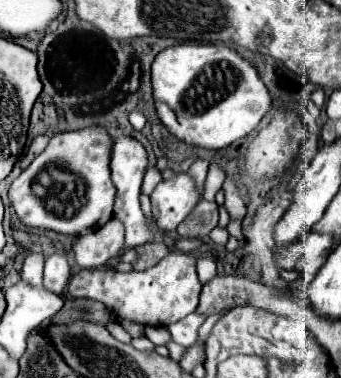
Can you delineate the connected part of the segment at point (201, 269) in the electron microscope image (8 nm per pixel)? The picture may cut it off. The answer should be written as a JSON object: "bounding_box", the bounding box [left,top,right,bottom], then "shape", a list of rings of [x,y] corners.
{"bounding_box":[197,256,217,284],"shape":[[[199,256],[199,258],[197,258],[197,274],[199,274],[199,280],[201,280],[203,284],[207,284],[209,280],[213,280],[215,274],[217,274],[217,268],[215,268],[213,258],[209,258],[209,256]]]}

